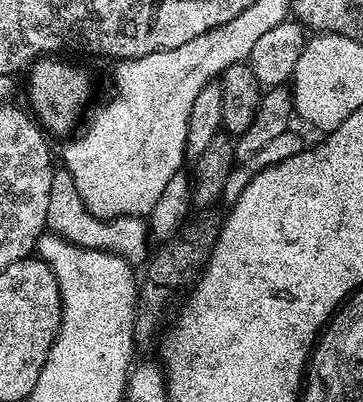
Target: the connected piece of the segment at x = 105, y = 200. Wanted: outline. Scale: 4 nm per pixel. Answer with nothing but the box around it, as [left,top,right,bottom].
[64,20,248,218]

